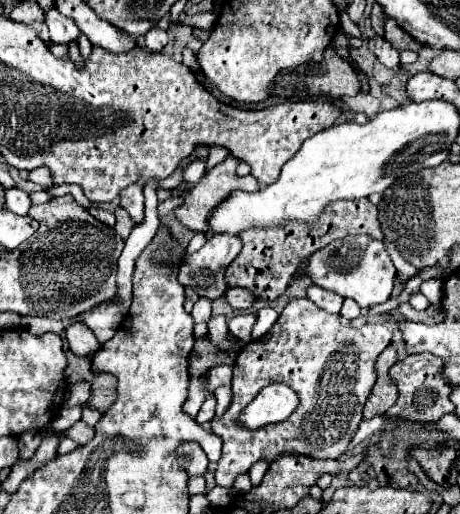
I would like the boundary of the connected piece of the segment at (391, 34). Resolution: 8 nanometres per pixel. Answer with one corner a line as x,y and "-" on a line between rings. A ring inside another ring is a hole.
385,19
385,39
397,49
411,49
411,51
421,51
421,43
413,43
411,35
405,35
405,31
401,31
401,27
397,27
393,23
393,19

